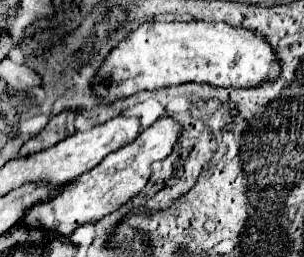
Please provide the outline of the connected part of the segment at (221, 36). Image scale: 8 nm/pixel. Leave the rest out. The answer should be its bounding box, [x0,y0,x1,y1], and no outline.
[95,22,279,102]

